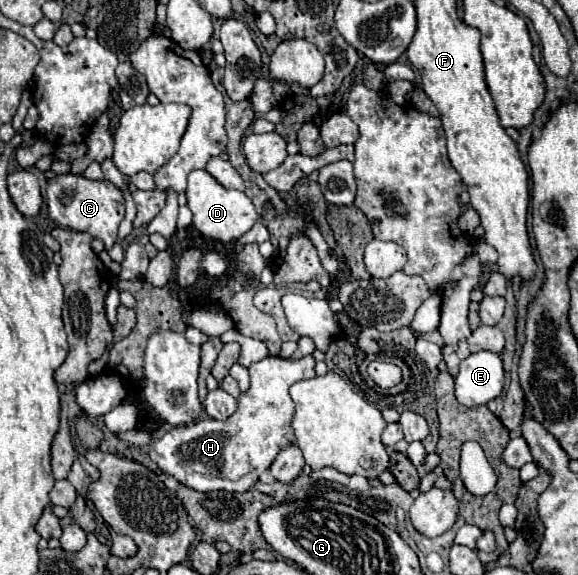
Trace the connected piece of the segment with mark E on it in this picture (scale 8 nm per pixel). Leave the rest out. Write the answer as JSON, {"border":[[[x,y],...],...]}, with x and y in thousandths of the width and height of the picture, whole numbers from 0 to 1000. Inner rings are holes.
{"border":[[[832,609],[804,623],[787,654],[787,689],[804,706],[832,706],[867,689],[874,671],[870,630],[860,616]]]}

